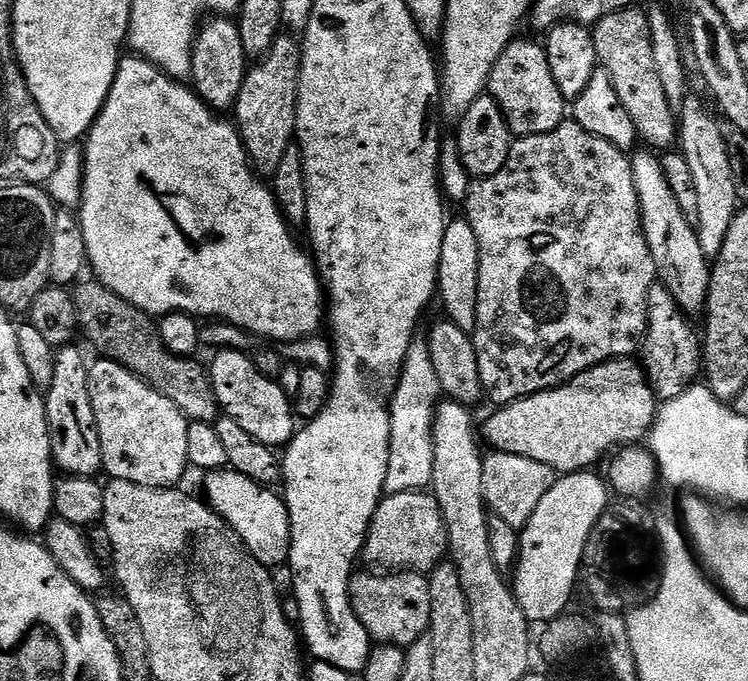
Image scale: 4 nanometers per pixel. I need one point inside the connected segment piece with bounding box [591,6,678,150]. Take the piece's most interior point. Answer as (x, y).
(623, 40)

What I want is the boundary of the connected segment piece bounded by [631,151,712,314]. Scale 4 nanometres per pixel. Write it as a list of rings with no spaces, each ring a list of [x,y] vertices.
[[[639,152],[631,157],[632,173],[640,203],[640,221],[644,224],[644,237],[654,258],[659,283],[664,284],[666,290],[670,290],[685,314],[703,313],[708,302],[708,287],[712,281],[709,257],[705,256],[698,242],[693,221],[688,220],[686,214],[682,214],[682,206],[678,206],[678,198],[674,198],[670,182],[666,182],[660,156]]]

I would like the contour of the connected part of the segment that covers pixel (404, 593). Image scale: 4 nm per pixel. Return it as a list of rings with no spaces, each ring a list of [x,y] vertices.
[[[360,570],[353,575],[349,586],[348,596],[352,600],[352,609],[358,622],[367,630],[373,641],[382,644],[393,644],[399,648],[408,649],[415,640],[421,639],[429,631],[430,622],[430,590],[428,576],[421,574],[419,578],[406,578],[406,582],[398,582],[398,586],[386,588],[388,608],[382,610],[382,602],[376,602],[368,590],[366,570]]]

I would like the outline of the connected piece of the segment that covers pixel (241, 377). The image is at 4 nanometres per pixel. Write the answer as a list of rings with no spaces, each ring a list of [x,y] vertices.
[[[220,350],[215,353],[216,361],[210,365],[213,390],[219,407],[236,419],[238,426],[246,430],[258,442],[269,446],[287,445],[294,435],[294,404],[281,390],[277,381],[267,380],[252,365],[245,353]]]

